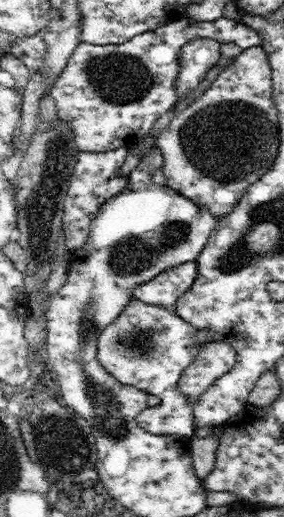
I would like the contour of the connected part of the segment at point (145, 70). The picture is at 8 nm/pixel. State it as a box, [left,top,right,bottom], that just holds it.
[50,16,262,152]

